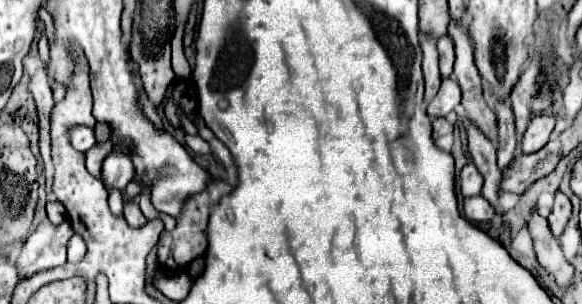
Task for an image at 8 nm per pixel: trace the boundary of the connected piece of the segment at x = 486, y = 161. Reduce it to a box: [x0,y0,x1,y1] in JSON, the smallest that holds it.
[463,117,503,215]

